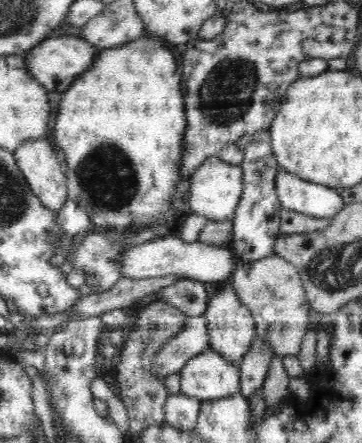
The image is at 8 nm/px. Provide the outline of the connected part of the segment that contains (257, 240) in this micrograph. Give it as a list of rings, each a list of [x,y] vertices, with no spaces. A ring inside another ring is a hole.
[[[260,130],[252,138],[244,140],[243,144],[243,192],[232,218],[232,241],[228,247],[238,257],[239,262],[252,262],[275,254],[275,245],[281,234],[282,206],[276,193],[279,165],[272,150],[268,130]]]

